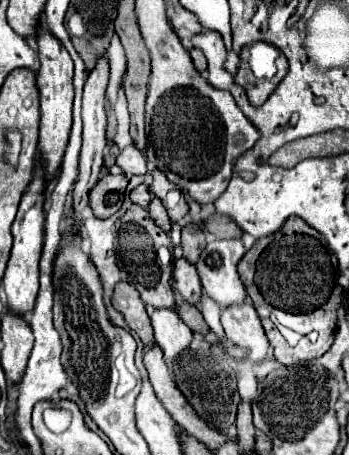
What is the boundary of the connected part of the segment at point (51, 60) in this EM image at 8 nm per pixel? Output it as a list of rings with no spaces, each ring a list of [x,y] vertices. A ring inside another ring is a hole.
[[[38,22],[36,26],[36,40],[38,40],[38,58],[40,58],[40,70],[38,70],[38,90],[40,90],[40,140],[38,140],[38,152],[44,152],[44,162],[48,164],[48,180],[54,178],[62,154],[66,150],[70,126],[72,126],[72,100],[74,100],[74,88],[72,88],[72,72],[74,62],[64,48],[64,44],[52,36],[52,32]]]

